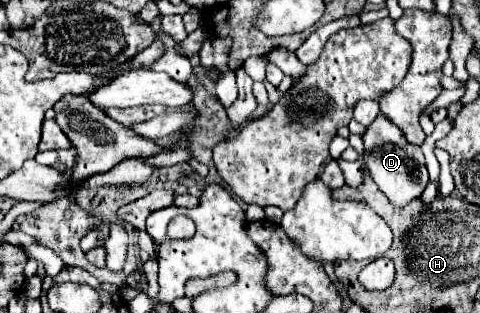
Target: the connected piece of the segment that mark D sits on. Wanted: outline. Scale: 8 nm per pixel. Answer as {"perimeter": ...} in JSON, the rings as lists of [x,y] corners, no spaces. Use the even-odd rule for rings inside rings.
{"perimeter":[[[379,115],[367,127],[363,135],[363,143],[365,143],[365,169],[369,169],[373,181],[389,197],[391,203],[403,207],[423,193],[423,189],[429,183],[429,173],[425,169],[421,147],[411,145],[401,133],[401,129],[395,127],[395,123],[389,123],[385,115]]]}

